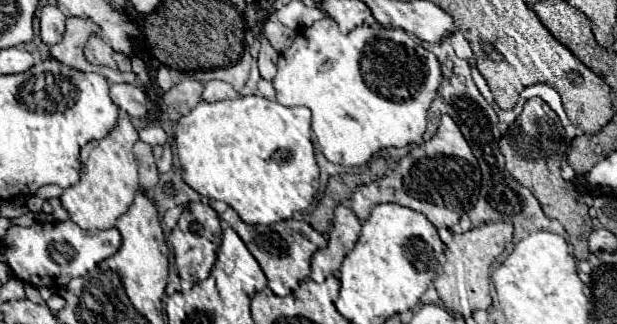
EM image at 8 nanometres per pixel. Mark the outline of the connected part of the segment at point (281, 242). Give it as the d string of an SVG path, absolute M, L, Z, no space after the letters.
M228 207L220 217L222 217L222 219L240 235L240 239L246 243L248 251L254 255L254 259L260 263L264 275L268 277L268 287L270 287L276 295L280 295L280 297L290 295L304 279L310 277L310 259L312 259L312 253L314 253L316 249L320 249L320 245L316 247L316 245L312 245L312 243L308 241L308 247L306 247L306 245L300 247L298 243L294 243L294 237L284 239L284 237L282 237L280 233L276 233L276 231L262 231L260 227L246 225L246 223L240 221L238 213L236 213L234 209L230 209L230 207Z

